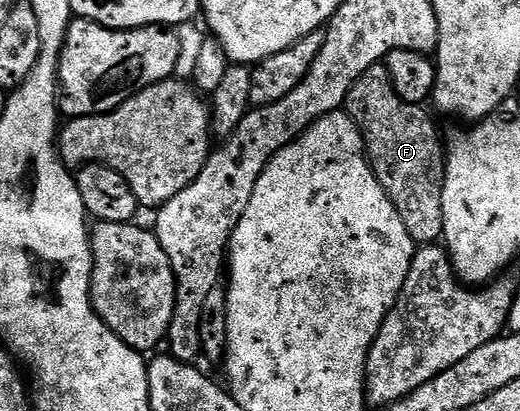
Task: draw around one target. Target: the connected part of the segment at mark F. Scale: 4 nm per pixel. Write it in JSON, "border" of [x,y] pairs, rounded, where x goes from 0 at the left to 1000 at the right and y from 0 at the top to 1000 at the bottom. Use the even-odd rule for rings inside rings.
{"border":[[[744,156],[713,158],[702,178],[677,204],[665,248],[665,273],[683,292],[685,304],[700,326],[700,358],[708,392],[715,399],[719,426],[727,445],[742,465],[750,494],[773,523],[773,543],[781,543],[781,562],[788,562],[788,582],[800,586],[802,599],[837,596],[854,574],[854,535],[850,533],[850,455],[854,453],[854,394],[858,363],[846,353],[846,324],[831,297],[815,255],[781,251],[758,221],[750,202]]]}

